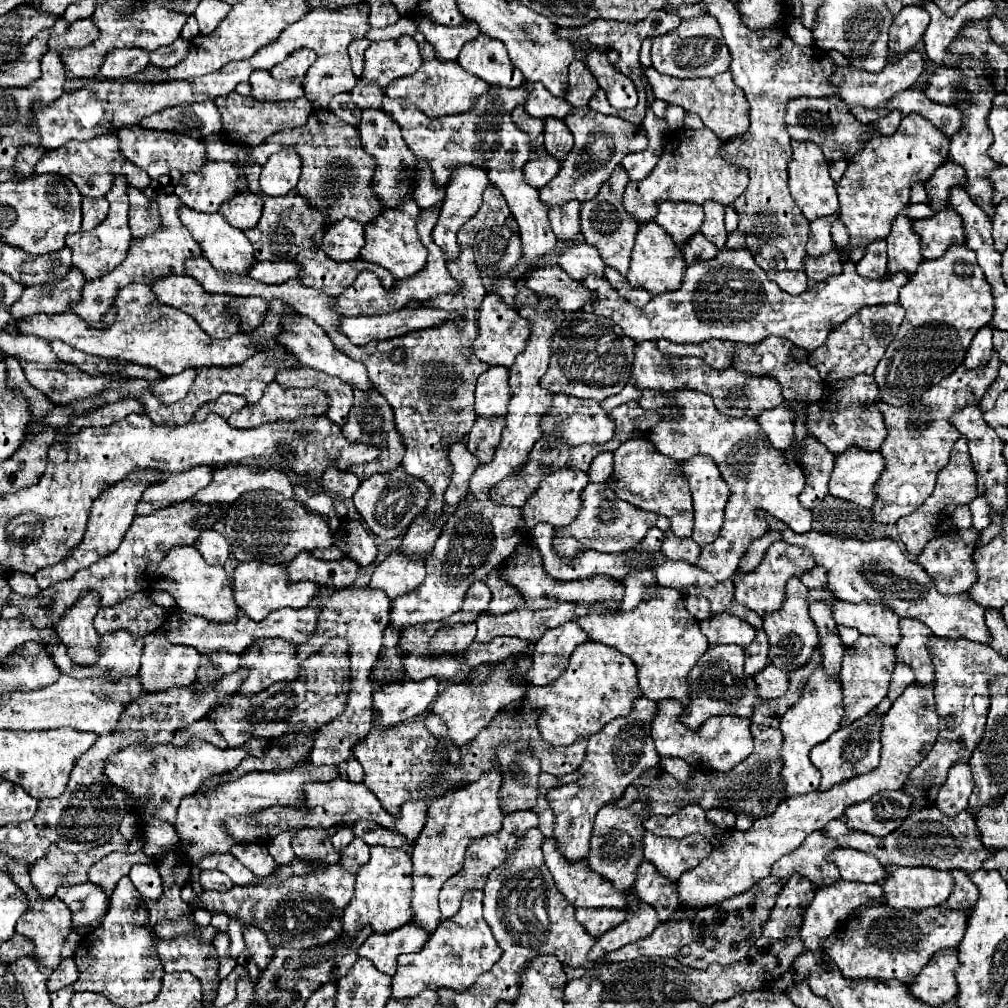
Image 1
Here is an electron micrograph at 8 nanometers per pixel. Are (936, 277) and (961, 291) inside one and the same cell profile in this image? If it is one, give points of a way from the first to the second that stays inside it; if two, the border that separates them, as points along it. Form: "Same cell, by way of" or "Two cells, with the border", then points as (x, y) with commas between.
Same cell, by way of (949, 278)

